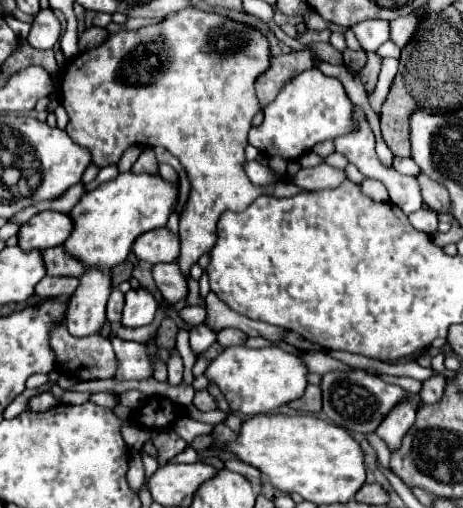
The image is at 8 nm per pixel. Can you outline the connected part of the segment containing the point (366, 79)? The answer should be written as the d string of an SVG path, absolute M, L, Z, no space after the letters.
M369 53L367 57L369 57L369 61L367 61L367 65L359 71L359 77L361 77L361 83L365 85L365 91L367 91L367 93L373 93L373 91L375 91L375 85L377 85L379 67L381 67L381 57L379 57L377 53Z

